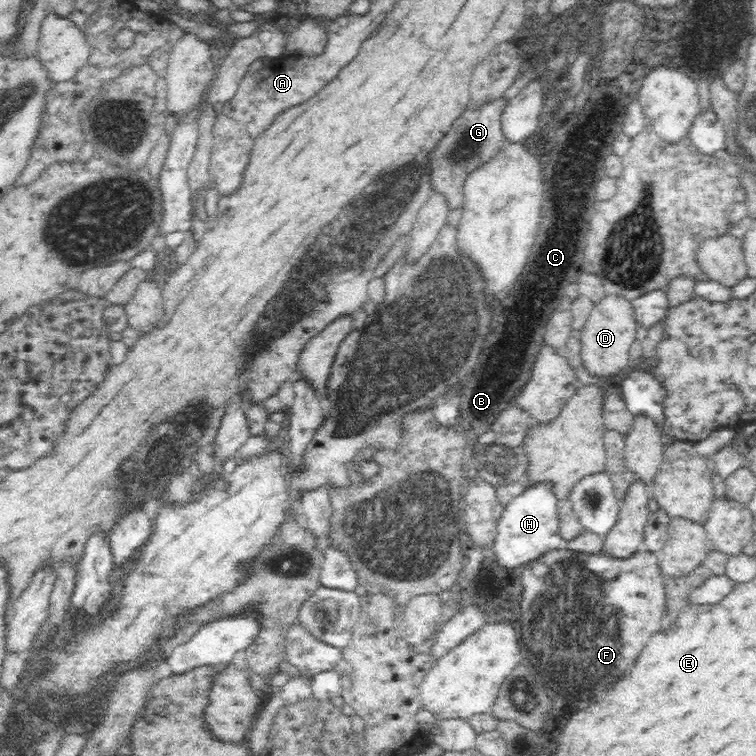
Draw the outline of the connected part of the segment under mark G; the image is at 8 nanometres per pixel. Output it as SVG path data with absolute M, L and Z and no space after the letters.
M501 97L480 106L470 105L455 121L448 138L440 142L440 150L436 150L436 158L432 158L432 176L434 176L434 184L446 193L446 199L452 204L462 202L462 192L464 192L468 171L480 161L485 161L506 142L507 136L504 134L502 116L507 104L508 100Z

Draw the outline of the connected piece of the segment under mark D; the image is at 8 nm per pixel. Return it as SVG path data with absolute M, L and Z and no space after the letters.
M604 296L593 306L586 324L581 330L580 348L586 368L598 376L612 376L622 369L631 368L629 363L630 346L637 338L637 320L634 304L623 296Z

